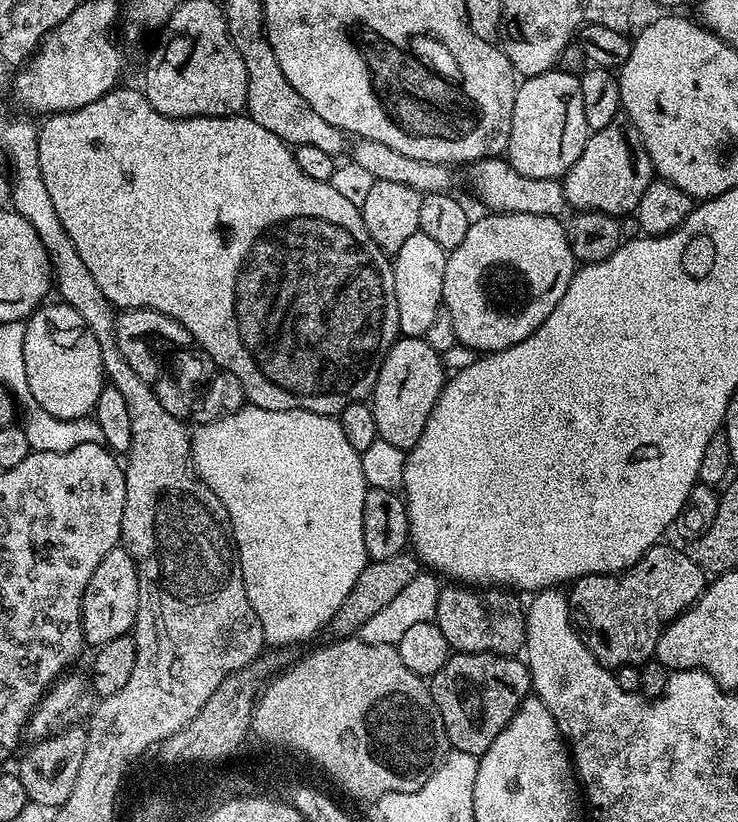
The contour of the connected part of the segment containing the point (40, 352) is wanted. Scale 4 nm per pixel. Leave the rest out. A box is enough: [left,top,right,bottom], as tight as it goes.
[24,302,106,420]

